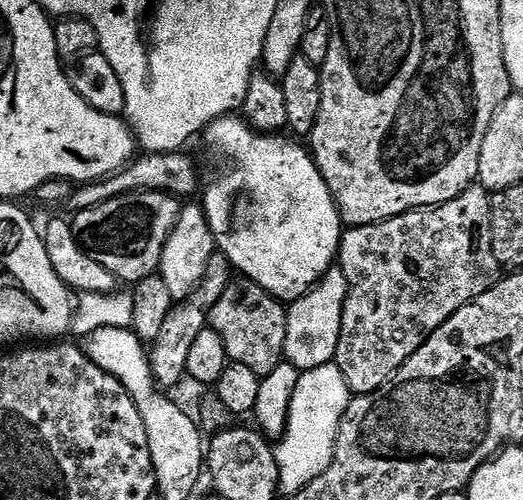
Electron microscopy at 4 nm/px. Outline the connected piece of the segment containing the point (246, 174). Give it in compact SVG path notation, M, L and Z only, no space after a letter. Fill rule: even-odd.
M230 113L224 115L222 119L217 119L210 123L203 132L203 139L209 142L209 147L219 154L225 155L225 159L229 163L233 163L230 171L225 171L209 188L205 191L205 200L203 206L205 208L205 216L211 225L211 233L213 234L213 242L219 248L220 254L227 257L230 268L234 272L240 273L244 278L250 279L253 283L259 284L267 293L271 293L275 298L282 301L292 301L305 295L306 292L320 281L321 277L334 266L335 260L338 258L341 250L341 237L343 234L343 224L341 222L341 212L337 209L337 203L333 200L331 189L327 189L327 181L322 177L317 163L313 160L312 154L304 146L300 147L292 138L283 138L280 134L260 134L252 130L244 118L238 117L236 114Z

